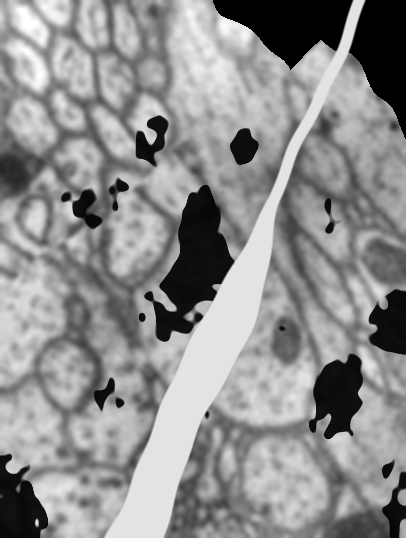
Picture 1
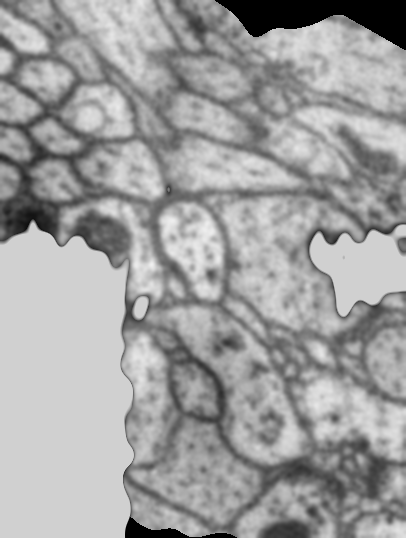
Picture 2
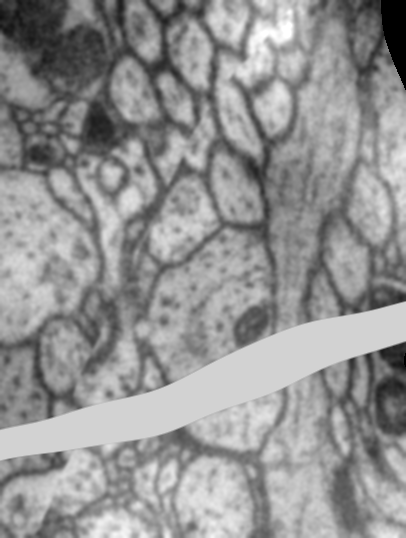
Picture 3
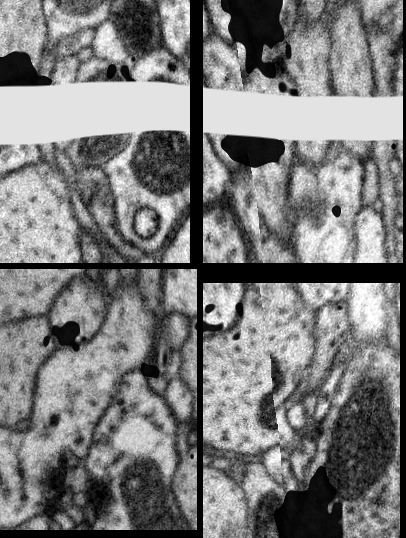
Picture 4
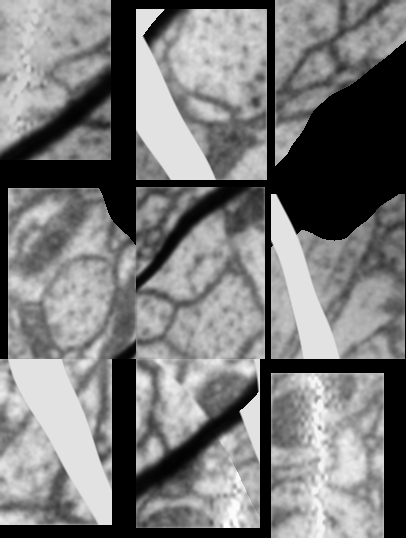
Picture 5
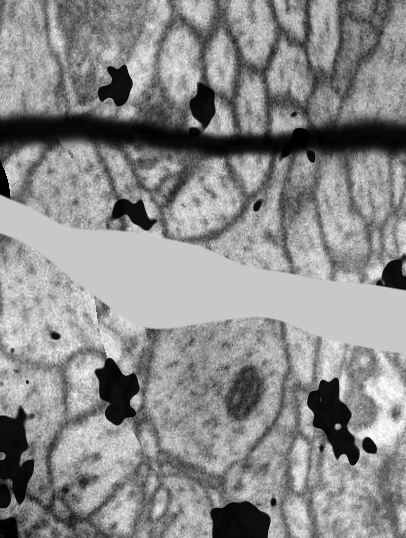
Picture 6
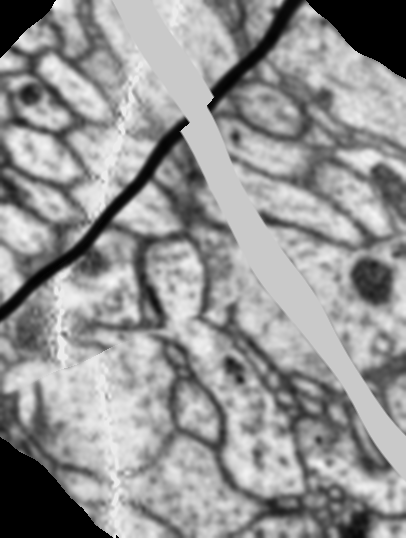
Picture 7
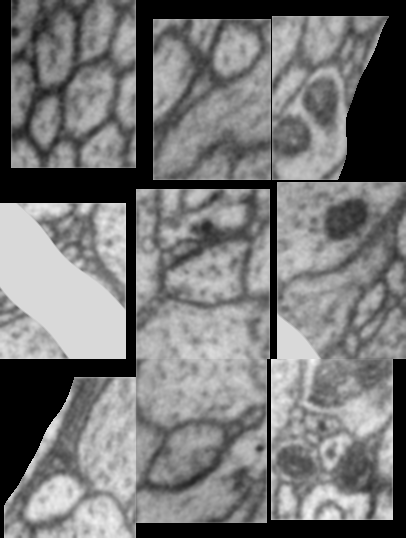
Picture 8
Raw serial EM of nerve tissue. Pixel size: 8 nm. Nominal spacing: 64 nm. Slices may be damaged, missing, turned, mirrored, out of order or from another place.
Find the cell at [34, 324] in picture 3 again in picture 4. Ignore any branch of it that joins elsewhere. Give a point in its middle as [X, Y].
[23, 244]

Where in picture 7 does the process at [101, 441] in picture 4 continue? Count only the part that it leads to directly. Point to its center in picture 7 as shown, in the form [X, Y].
[334, 458]

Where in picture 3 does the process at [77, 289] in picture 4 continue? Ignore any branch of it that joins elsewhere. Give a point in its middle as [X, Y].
[68, 357]

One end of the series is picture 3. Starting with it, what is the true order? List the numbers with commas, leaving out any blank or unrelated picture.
3, 1, 8, 6, 7, 2, 5, 4

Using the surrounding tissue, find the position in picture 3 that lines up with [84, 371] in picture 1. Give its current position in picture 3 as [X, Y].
[76, 351]

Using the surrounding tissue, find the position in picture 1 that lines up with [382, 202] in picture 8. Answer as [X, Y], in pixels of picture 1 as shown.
[288, 300]

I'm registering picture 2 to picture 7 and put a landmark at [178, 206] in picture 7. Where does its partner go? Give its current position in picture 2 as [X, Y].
[181, 168]

